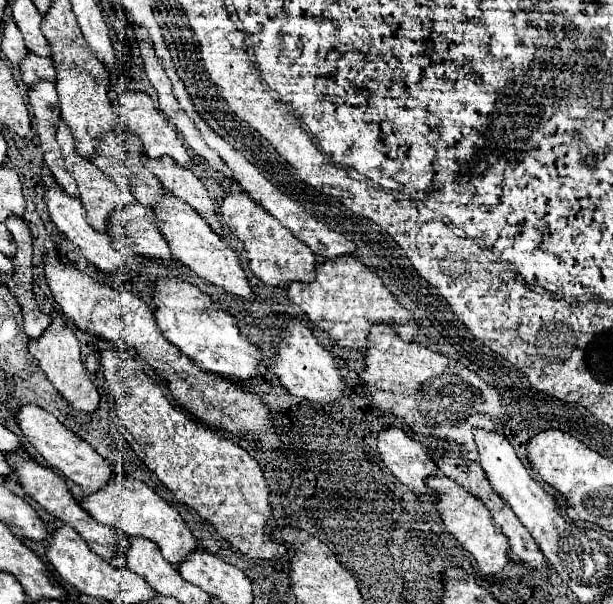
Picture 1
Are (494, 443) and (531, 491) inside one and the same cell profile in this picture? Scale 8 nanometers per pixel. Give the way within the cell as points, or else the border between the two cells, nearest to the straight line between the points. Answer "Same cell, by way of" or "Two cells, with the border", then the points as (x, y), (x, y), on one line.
Same cell, by way of (493, 463)

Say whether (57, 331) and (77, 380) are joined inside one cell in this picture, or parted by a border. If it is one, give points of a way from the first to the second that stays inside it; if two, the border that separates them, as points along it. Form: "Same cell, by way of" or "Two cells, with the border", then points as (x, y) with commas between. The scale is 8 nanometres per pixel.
Same cell, by way of (67, 351)

